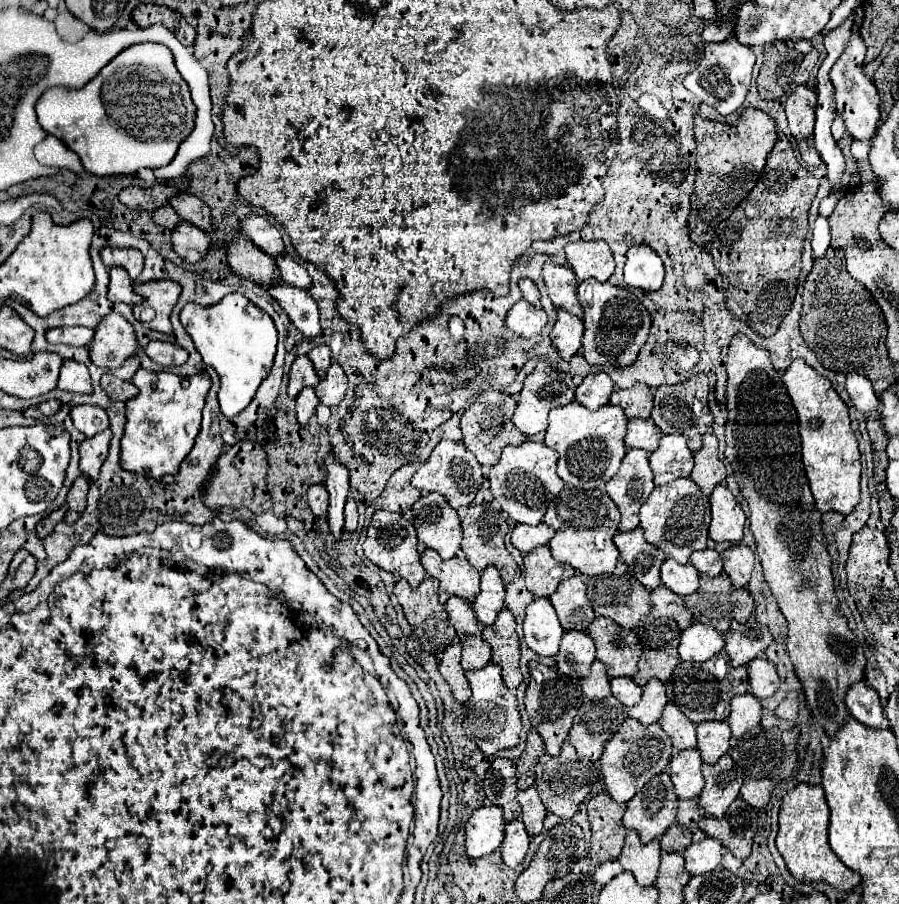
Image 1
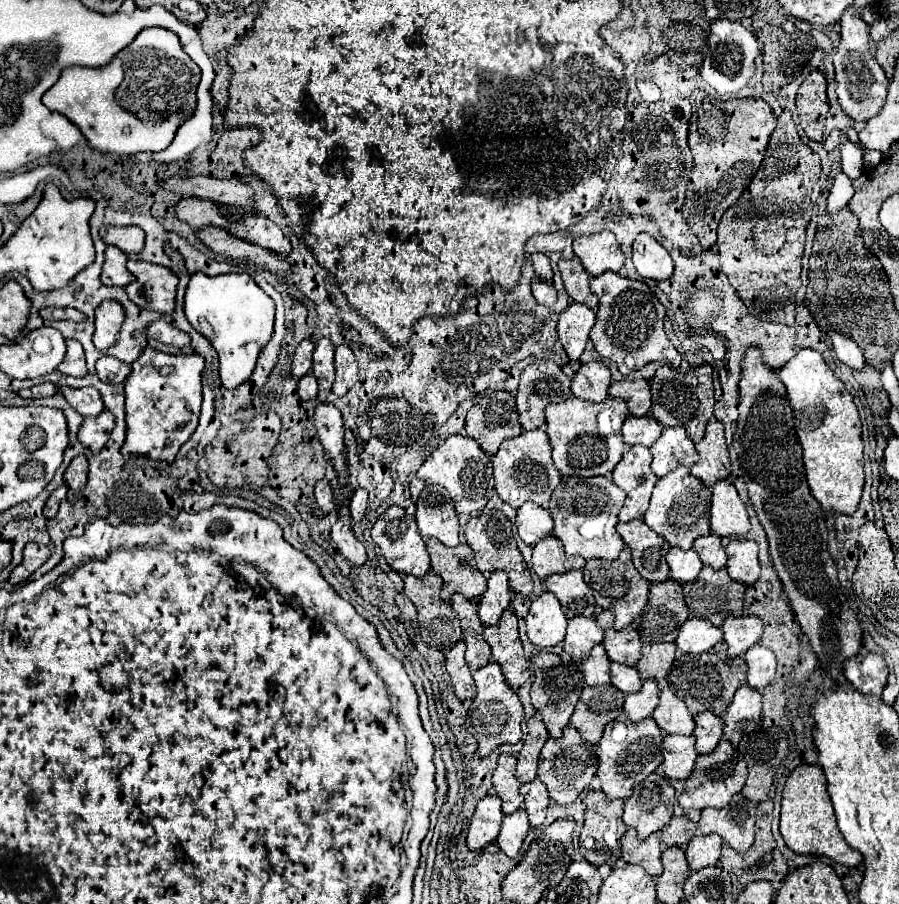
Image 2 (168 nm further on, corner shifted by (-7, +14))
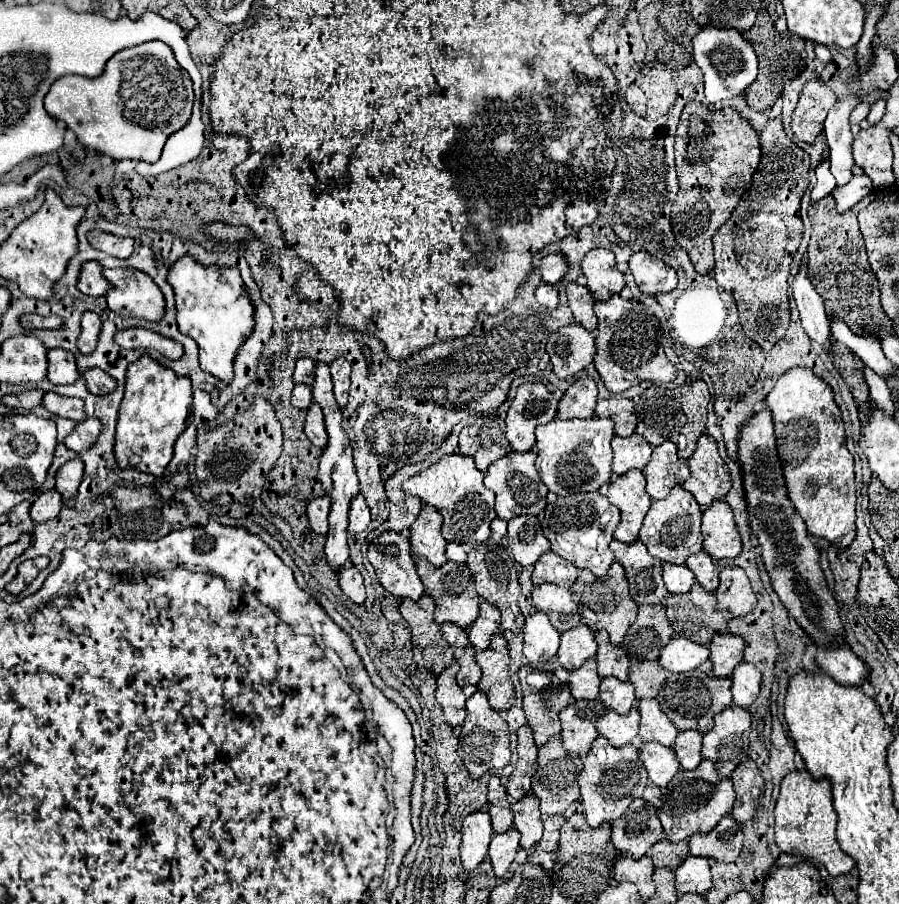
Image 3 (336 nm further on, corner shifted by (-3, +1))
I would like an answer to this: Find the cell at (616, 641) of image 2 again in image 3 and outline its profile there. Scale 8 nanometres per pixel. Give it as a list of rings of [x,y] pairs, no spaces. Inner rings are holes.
[[[597,631],[595,633],[595,639],[597,639],[597,671],[601,677],[617,677],[617,679],[623,679],[627,681],[627,671],[629,671],[629,657],[625,655],[625,651],[621,647],[615,647],[611,645],[609,641],[609,633],[607,631]]]

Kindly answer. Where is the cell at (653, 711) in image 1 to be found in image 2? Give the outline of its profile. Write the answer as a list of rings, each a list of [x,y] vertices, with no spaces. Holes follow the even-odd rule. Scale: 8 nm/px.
[[[645,680],[643,688],[635,694],[627,694],[623,700],[623,712],[629,720],[641,722],[651,716],[659,702],[659,686],[655,680]]]

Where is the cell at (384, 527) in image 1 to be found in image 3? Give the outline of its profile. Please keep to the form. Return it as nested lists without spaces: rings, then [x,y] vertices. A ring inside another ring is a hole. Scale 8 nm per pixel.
[[[385,531],[371,541],[367,555],[377,571],[379,583],[391,595],[409,597],[413,601],[423,595],[423,581],[419,579],[407,537],[395,531]]]

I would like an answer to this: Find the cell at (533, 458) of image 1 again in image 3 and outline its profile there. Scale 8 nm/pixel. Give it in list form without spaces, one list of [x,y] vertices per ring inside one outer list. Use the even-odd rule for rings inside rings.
[[[523,451],[523,453],[509,453],[507,457],[501,457],[499,461],[495,461],[485,475],[485,487],[491,489],[497,499],[495,499],[495,511],[501,519],[509,521],[517,515],[539,515],[545,505],[547,505],[547,487],[543,485],[543,481],[539,479],[539,473],[535,469],[535,459],[537,453],[535,451]]]

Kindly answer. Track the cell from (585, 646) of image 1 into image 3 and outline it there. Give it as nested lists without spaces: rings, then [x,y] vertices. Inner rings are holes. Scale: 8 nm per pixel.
[[[579,625],[575,629],[561,633],[561,647],[557,653],[557,661],[567,671],[579,669],[595,653],[597,653],[597,643],[593,631],[587,629],[587,625]]]

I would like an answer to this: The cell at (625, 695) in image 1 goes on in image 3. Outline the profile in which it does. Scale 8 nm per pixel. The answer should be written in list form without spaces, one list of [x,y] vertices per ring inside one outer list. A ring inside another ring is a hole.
[[[615,677],[601,679],[599,697],[601,697],[601,701],[607,709],[613,709],[621,715],[629,713],[633,703],[635,703],[633,685],[629,681],[621,681],[621,679],[615,679]]]

